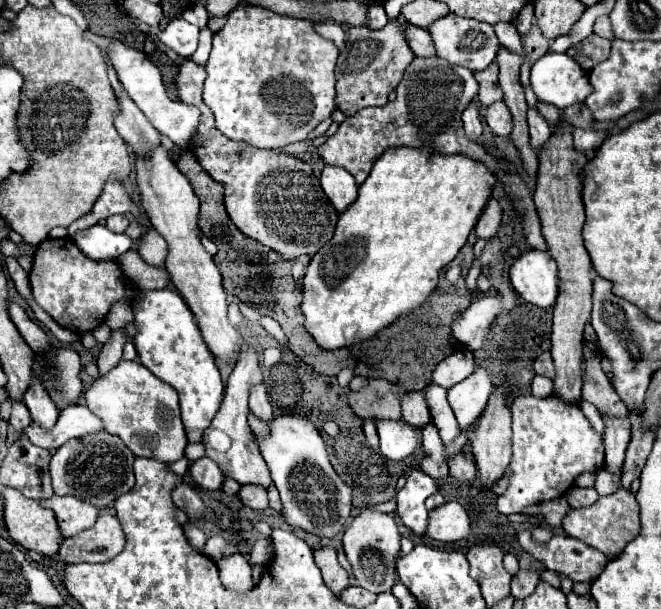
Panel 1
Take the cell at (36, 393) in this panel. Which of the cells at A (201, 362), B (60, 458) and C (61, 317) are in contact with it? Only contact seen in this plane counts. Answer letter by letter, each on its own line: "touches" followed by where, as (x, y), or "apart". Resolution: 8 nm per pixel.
A: apart
B: apart
C: apart

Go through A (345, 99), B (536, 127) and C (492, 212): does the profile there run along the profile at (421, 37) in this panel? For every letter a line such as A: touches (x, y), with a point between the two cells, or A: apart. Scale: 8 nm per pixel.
A: touches (407, 41)
B: apart
C: apart

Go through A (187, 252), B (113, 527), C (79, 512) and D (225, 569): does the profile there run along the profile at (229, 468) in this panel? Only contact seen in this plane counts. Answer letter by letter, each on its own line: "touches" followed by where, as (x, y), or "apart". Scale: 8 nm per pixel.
A: touches (238, 357)
B: apart
C: apart
D: apart

